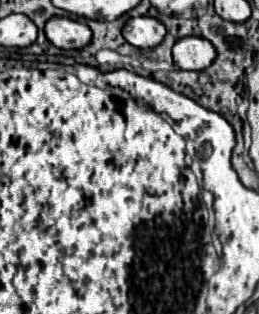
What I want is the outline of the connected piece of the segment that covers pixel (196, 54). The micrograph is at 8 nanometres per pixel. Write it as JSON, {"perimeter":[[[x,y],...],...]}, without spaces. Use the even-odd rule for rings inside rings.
{"perimeter":[[[183,37],[173,45],[173,59],[179,69],[207,69],[215,59],[215,47],[203,37]]]}

